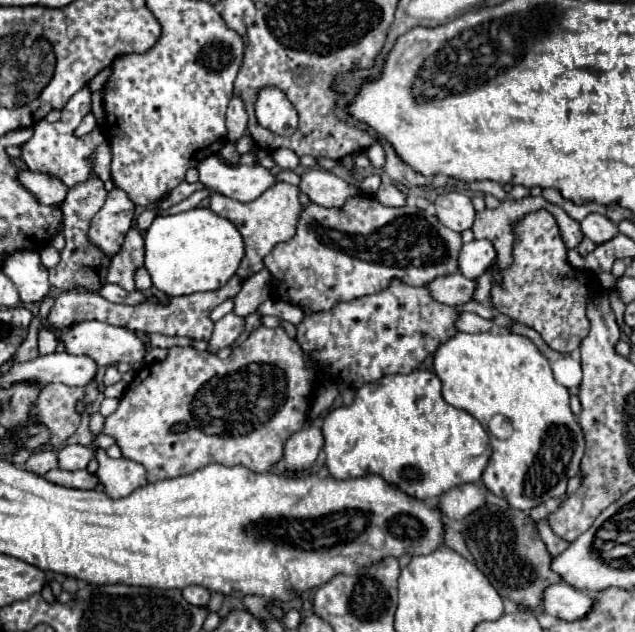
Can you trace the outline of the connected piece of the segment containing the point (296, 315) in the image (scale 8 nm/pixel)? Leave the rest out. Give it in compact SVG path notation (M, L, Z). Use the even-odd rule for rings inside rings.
M263 301L259 307L257 307L257 313L261 315L273 315L273 317L281 317L285 321L291 321L293 325L297 325L301 319L303 319L303 311L295 305L289 305L285 301Z

